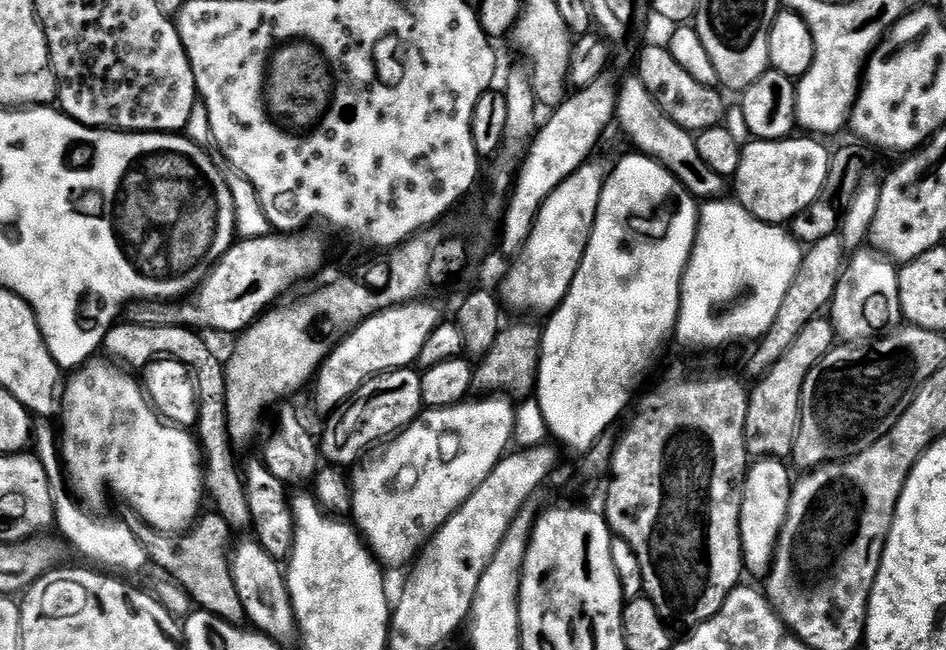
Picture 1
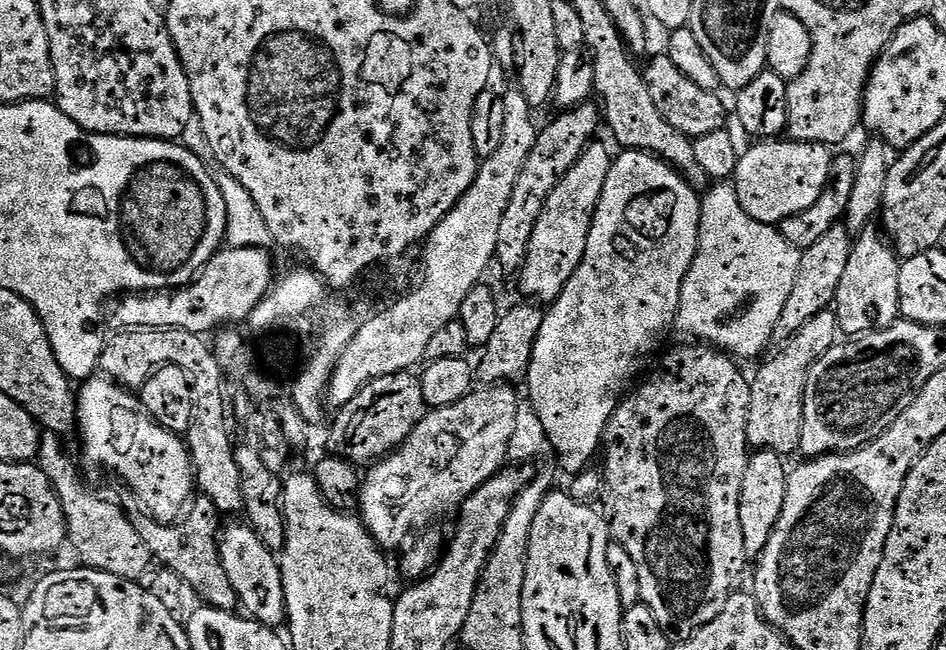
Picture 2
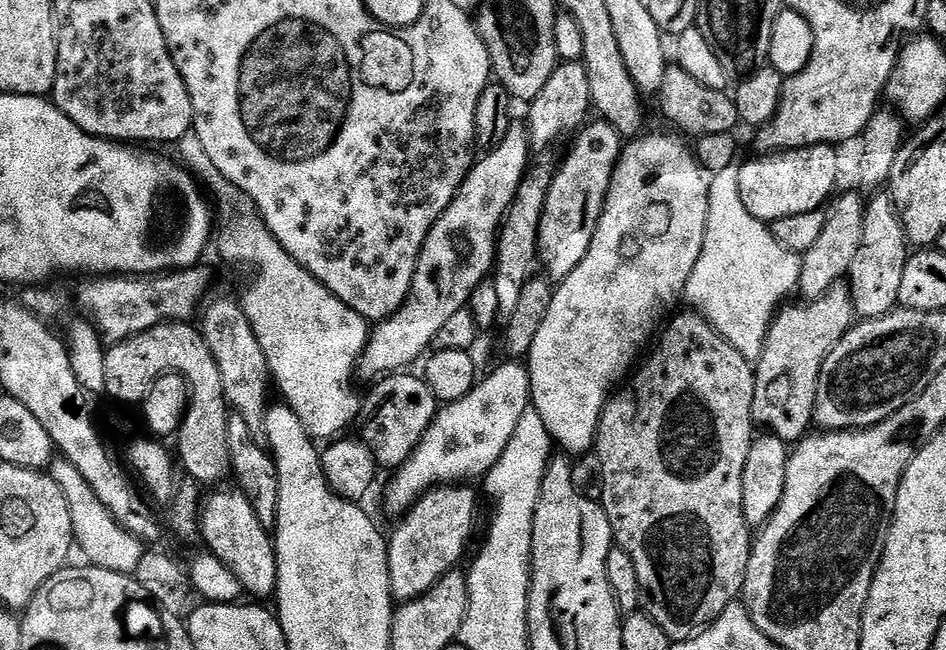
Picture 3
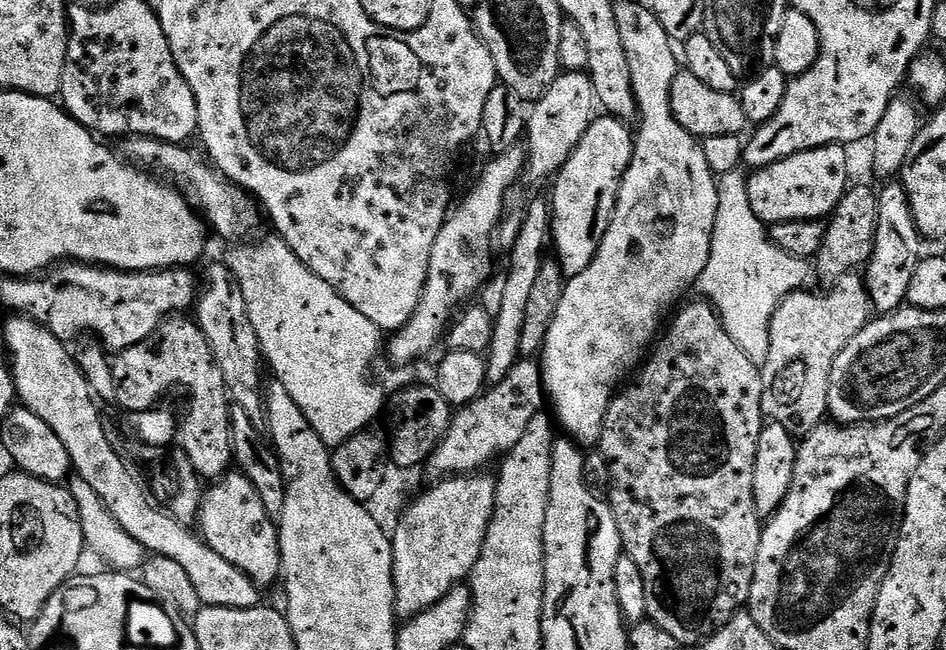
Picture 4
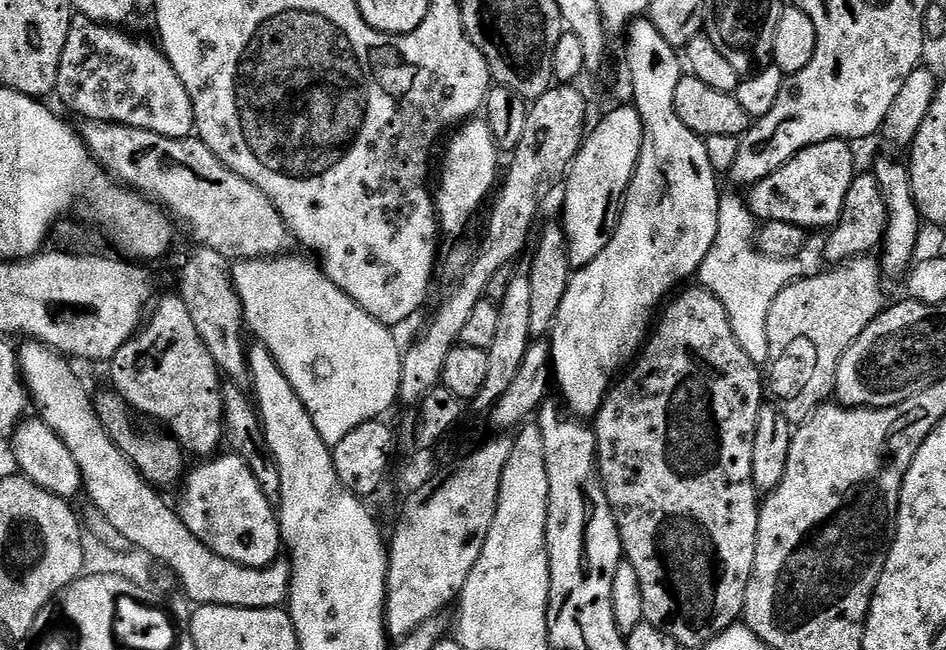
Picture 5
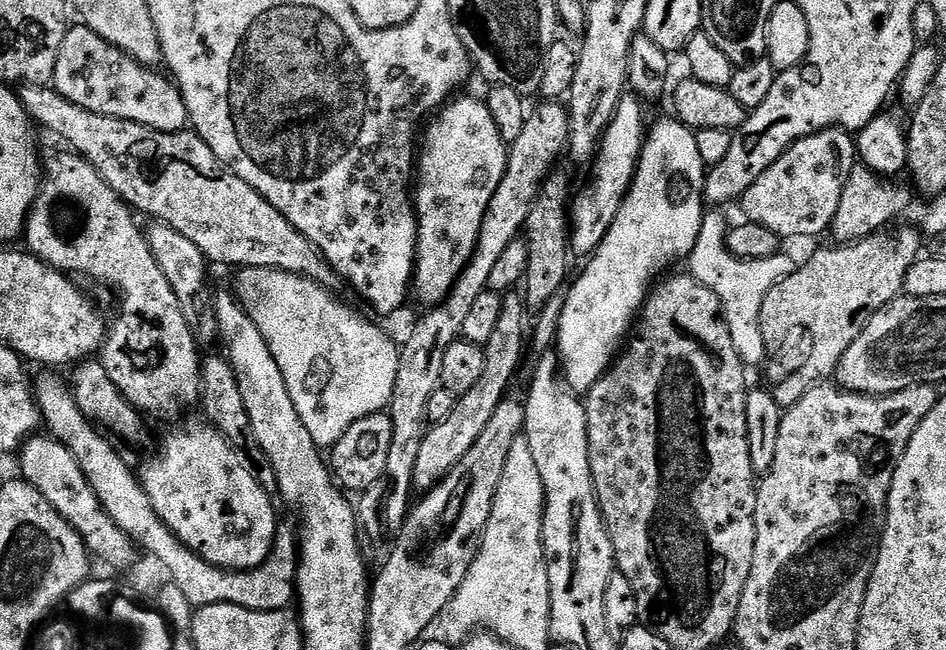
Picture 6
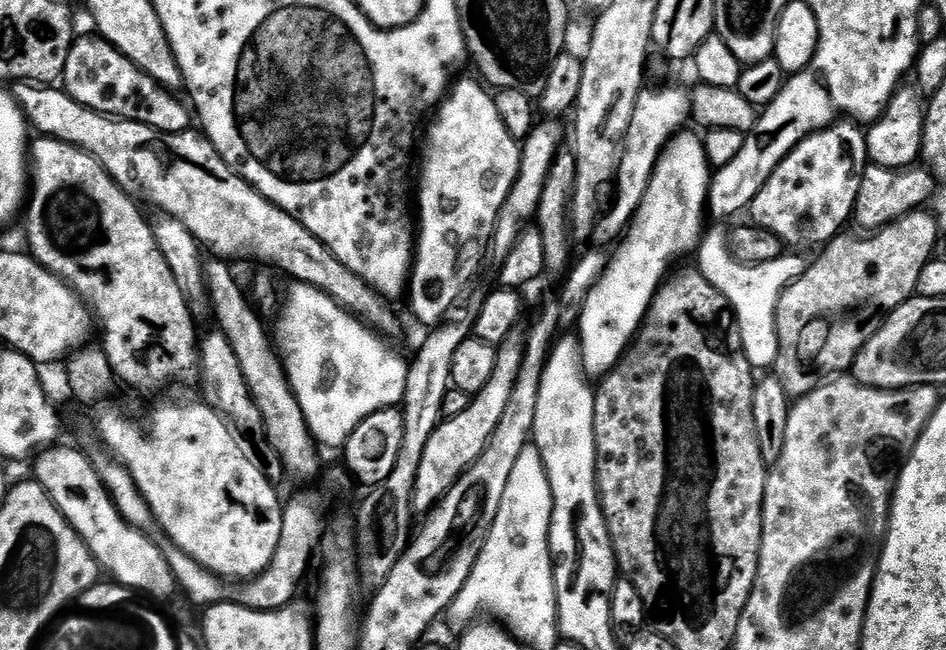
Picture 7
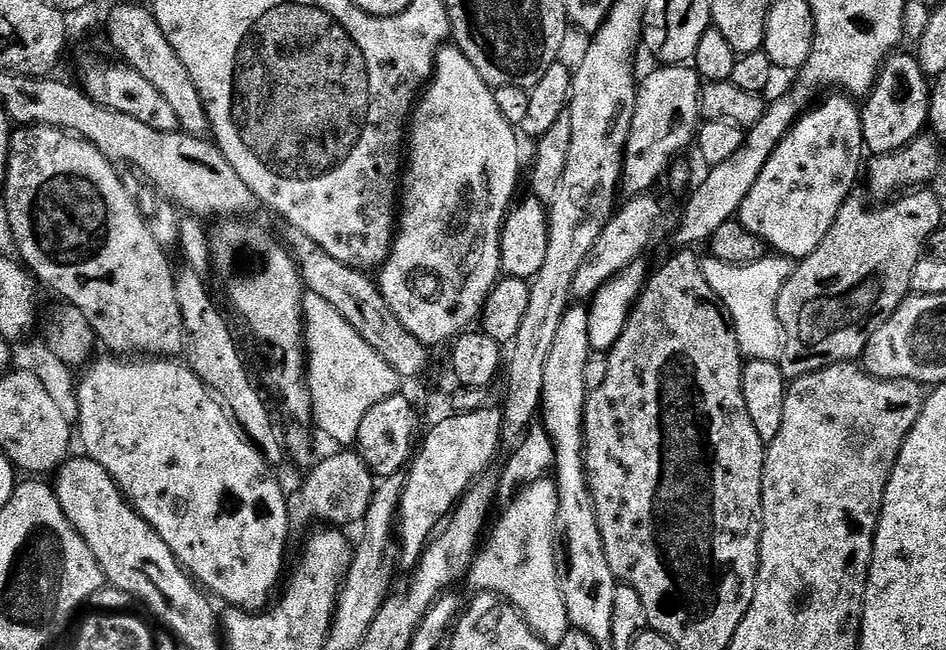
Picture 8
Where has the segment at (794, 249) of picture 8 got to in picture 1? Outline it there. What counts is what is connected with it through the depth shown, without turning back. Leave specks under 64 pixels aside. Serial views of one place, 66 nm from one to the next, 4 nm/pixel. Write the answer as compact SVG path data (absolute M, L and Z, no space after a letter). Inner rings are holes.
M804 138L808 140L757 140L752 144L745 143L740 153L740 165L734 177L736 183L735 199L754 218L758 218L767 224L787 225L796 219L801 213L807 212L813 204L817 203L825 195L824 187L829 187L832 167L832 156L823 148L821 141L816 138Z

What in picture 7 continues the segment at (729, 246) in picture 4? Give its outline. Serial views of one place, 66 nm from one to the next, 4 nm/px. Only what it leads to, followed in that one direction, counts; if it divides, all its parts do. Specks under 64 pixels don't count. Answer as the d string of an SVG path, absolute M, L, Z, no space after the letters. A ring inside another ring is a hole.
M708 234L700 244L698 270L728 299L744 353L756 370L768 370L775 365L780 349L776 333L776 307L785 288L797 280L806 267L805 261L788 255L782 254L777 260L761 264L739 264L730 258L730 254L726 254L726 250L722 250L722 242L718 242L716 235Z

